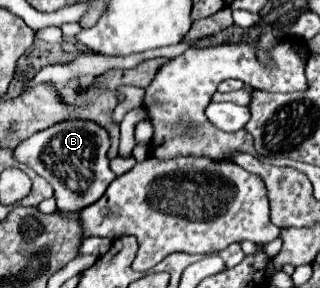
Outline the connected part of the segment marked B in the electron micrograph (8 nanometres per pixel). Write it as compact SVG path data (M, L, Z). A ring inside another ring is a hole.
M66 119L20 143L16 147L16 159L30 165L52 185L58 211L74 213L98 201L114 181L116 175L108 167L108 149L110 135L104 131L104 127L88 119Z

